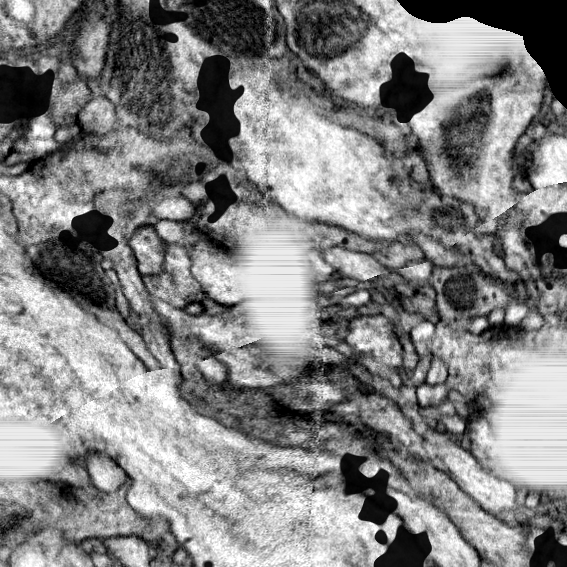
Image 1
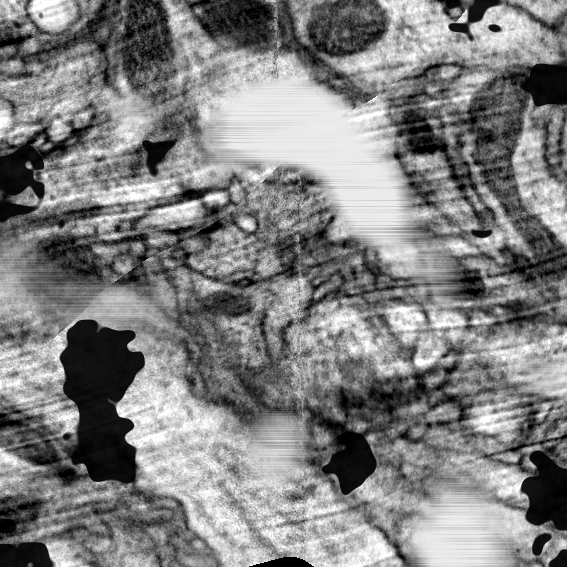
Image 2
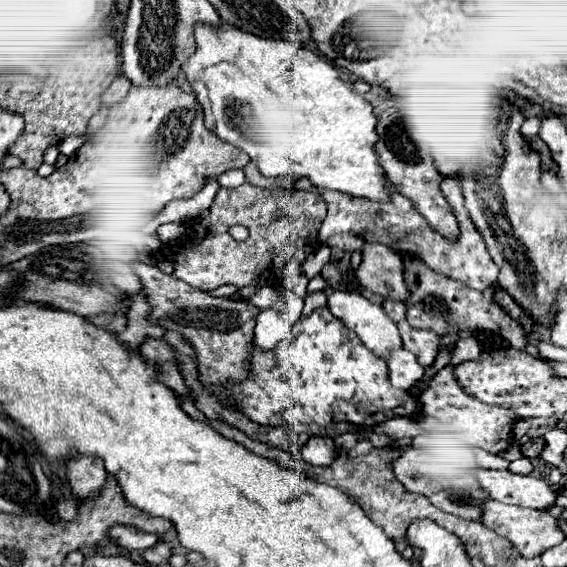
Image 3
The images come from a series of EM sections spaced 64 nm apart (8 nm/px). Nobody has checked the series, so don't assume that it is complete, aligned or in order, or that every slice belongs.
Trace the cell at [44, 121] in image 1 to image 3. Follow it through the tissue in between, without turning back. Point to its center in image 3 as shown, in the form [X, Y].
[69, 147]

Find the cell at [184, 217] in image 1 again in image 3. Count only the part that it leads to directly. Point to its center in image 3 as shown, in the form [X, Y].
[180, 211]

